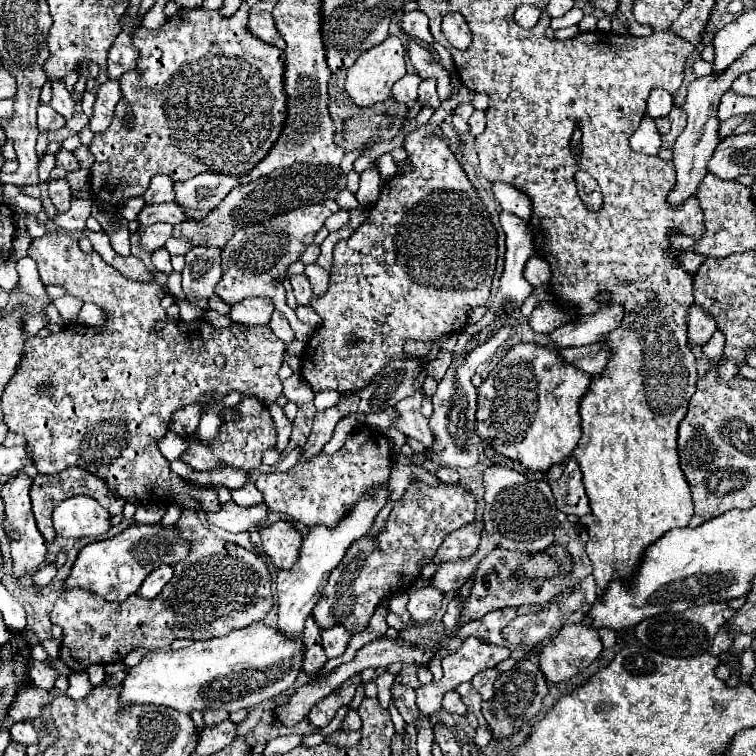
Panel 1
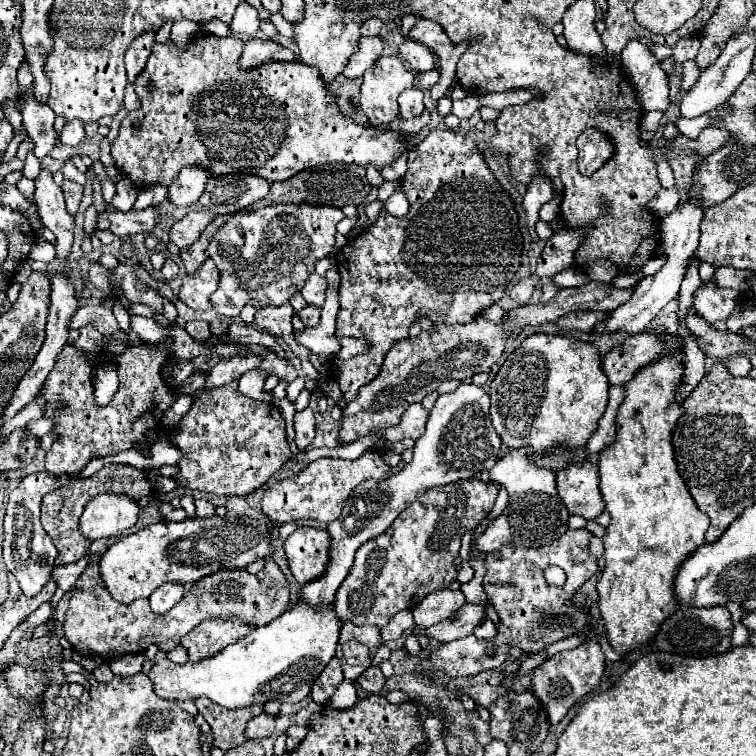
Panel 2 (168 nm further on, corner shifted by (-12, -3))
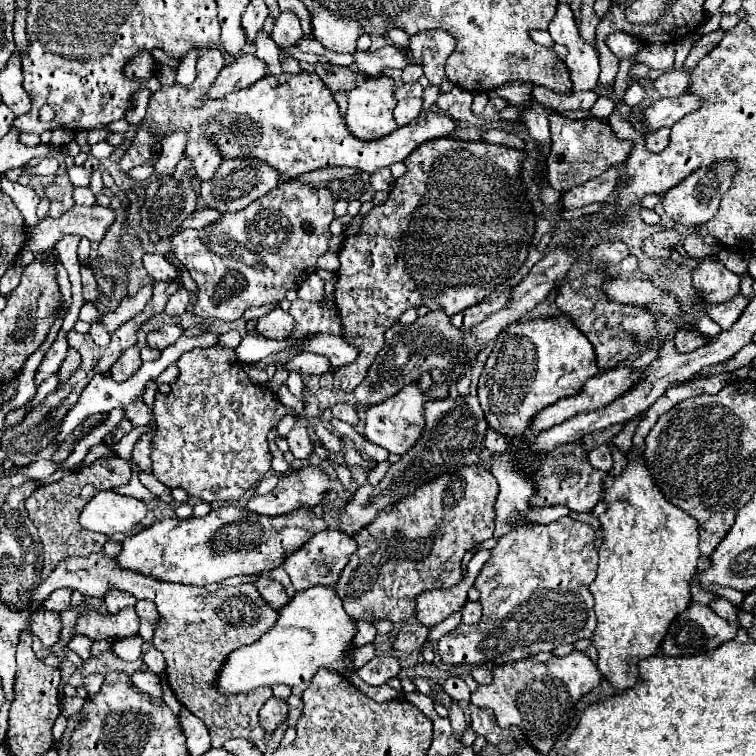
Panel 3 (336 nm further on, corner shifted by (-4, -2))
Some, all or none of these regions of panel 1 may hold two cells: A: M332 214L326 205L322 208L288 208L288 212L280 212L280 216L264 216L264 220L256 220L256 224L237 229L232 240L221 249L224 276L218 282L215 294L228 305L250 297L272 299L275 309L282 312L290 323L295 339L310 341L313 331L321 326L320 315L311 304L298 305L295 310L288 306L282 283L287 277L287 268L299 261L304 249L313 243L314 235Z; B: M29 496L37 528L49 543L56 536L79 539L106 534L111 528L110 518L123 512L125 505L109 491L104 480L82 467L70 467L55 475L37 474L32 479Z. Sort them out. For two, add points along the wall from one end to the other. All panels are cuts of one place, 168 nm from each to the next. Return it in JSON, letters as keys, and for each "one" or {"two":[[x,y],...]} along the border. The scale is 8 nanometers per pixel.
{"A":{"two":[[295,310],[295,315],[313,330]]},"B":{"two":[[111,516],[88,495],[76,494],[63,498],[51,511],[52,526],[56,535]]}}

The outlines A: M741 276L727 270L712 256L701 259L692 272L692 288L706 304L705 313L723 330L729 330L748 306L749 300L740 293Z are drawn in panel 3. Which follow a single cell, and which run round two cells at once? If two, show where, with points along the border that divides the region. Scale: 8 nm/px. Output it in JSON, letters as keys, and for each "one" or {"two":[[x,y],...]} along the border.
{"A":{"two":[[739,294],[721,303],[706,305]]}}

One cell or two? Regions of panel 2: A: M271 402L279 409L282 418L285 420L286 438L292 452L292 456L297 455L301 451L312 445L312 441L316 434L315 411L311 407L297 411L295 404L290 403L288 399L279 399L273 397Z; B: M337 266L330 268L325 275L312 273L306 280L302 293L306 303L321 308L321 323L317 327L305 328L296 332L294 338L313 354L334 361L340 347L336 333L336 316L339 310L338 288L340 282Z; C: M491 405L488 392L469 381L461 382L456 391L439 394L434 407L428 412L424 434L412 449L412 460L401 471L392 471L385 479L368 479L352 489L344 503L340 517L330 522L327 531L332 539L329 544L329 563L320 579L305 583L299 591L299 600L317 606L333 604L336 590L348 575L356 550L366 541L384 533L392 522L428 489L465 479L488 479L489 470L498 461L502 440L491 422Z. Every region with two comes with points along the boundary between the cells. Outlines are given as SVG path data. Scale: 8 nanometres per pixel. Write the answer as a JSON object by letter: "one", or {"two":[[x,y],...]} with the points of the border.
{"A":{"two":[[296,410],[292,417],[292,426],[295,431],[294,443],[300,451]]},"B":{"two":[[323,275],[327,282],[327,288],[321,308]]},"C":"one"}

